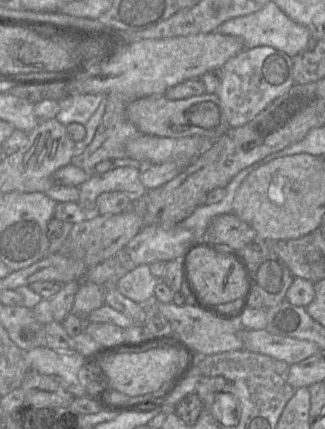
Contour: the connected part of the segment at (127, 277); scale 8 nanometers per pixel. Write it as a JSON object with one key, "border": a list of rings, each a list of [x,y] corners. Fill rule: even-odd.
{"border":[[[147,264],[139,265],[120,277],[115,287],[125,297],[139,304],[154,300],[154,291],[160,279],[154,277]]]}

